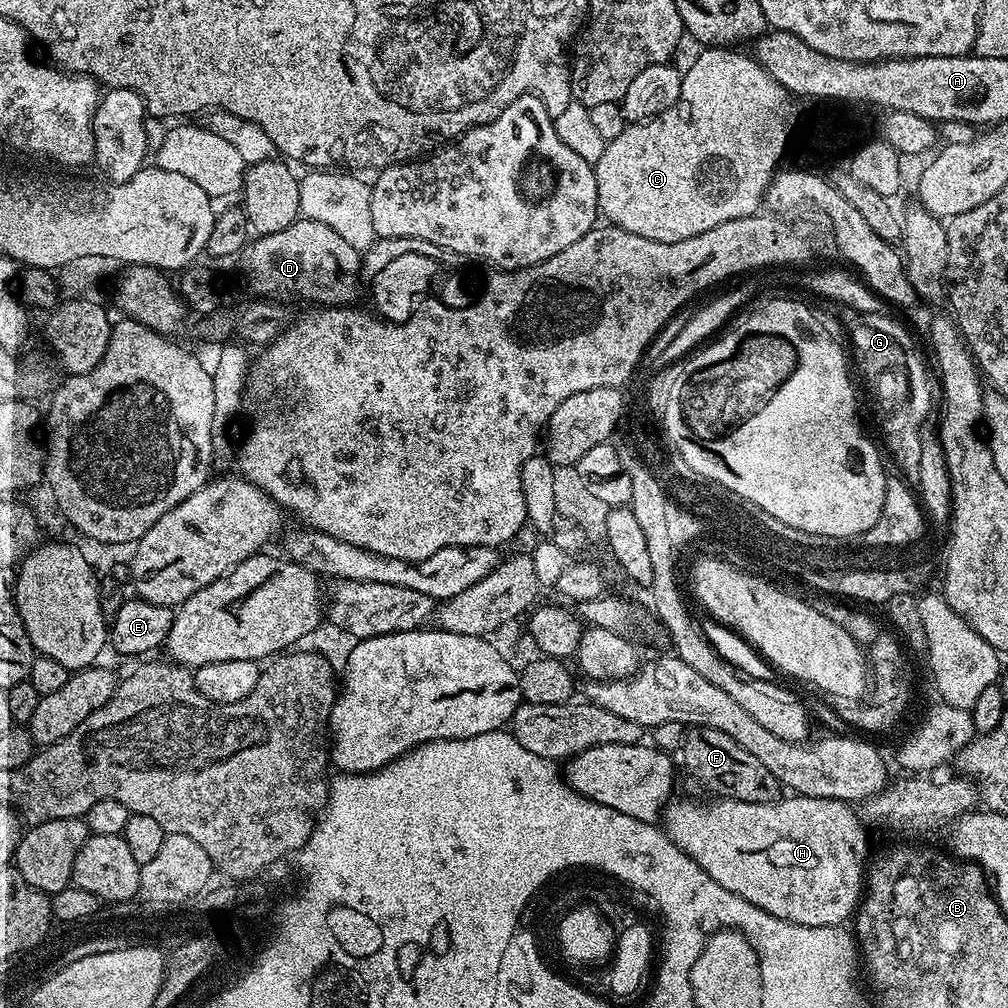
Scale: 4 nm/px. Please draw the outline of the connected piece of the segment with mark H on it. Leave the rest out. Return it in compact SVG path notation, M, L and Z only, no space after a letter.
M795 794L785 795L770 804L716 798L705 808L692 800L678 800L669 803L666 808L668 836L690 858L694 858L694 862L698 862L702 870L714 878L714 882L738 894L738 898L766 910L766 914L774 914L774 918L802 926L834 928L853 919L860 906L860 897L864 895L870 855L869 829L861 813L852 809L855 807L851 803Z

